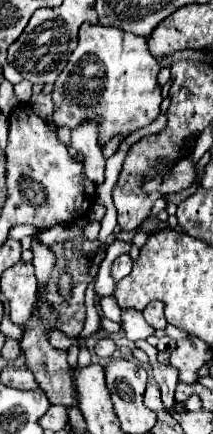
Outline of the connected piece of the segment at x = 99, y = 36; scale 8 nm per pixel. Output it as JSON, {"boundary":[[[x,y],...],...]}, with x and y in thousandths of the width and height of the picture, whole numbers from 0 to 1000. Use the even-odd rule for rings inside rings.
{"boundary":[[[394,53],[376,62],[366,108],[329,127],[300,164],[254,191],[254,270],[263,293],[347,297],[423,270],[479,270],[469,334],[535,311],[601,311],[751,265],[751,200],[732,177],[751,168],[742,141],[704,127],[685,90],[592,76],[554,62],[479,62]]]}

